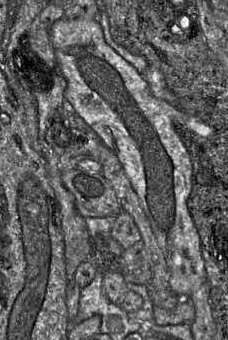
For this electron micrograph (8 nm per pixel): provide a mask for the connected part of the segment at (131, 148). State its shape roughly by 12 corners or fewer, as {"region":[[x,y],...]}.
{"region":[[97,19],[55,21],[65,103],[117,155],[189,299],[207,281],[186,113]]}

